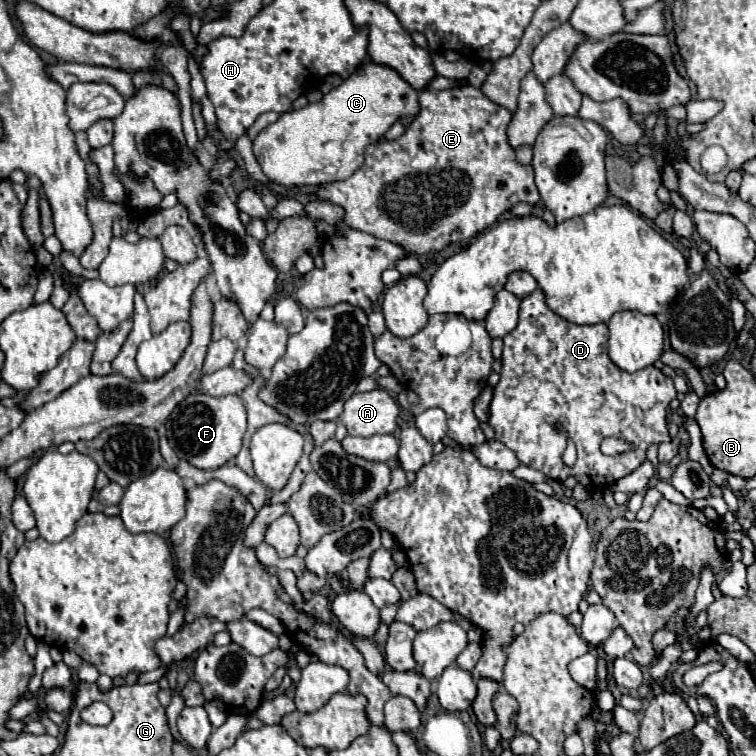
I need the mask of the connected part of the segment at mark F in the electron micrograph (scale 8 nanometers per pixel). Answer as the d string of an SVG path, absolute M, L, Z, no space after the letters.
M204 393L188 395L166 419L166 437L174 453L198 469L218 469L234 459L246 433L246 409L238 395L210 397Z

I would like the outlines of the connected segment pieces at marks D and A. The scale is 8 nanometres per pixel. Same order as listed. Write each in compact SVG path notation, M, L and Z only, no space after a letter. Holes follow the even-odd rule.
M540 289L532 291L520 303L518 327L504 337L502 353L502 371L500 381L494 387L494 397L490 403L488 425L496 433L496 441L504 443L516 453L516 457L556 481L574 477L588 491L612 487L618 479L632 473L644 459L650 441L670 441L666 429L666 409L676 397L676 389L670 377L666 377L654 365L640 369L636 373L626 373L618 369L608 357L608 327L606 323L596 325L574 325L556 315L546 307L544 295ZM604 437L622 437L636 445L634 451L606 457L600 453L600 441ZM568 441L576 445L578 459L572 467L566 467L562 455Z
M386 389L354 393L346 403L338 421L350 435L370 437L378 433L394 433L398 427L398 403Z

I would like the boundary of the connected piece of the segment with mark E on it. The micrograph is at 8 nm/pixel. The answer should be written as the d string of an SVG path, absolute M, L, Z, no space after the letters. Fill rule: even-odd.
M464 85L464 87L454 87L454 89L444 89L444 91L430 91L430 89L424 89L424 91L420 91L420 97L418 97L418 103L420 103L420 111L418 111L418 115L416 115L416 117L414 117L414 121L412 121L412 125L410 125L410 127L408 127L408 129L406 129L406 131L404 131L404 135L400 135L400 137L398 137L398 139L394 139L394 141L376 141L376 143L372 143L372 145L368 145L368 147L366 147L366 151L364 151L364 165L362 165L362 167L360 167L360 169L356 169L356 173L354 173L354 175L352 175L352 177L348 177L348 179L344 179L344 181L334 181L334 183L326 183L326 185L320 185L320 187L316 187L316 193L314 193L314 195L316 195L316 197L318 197L318 199L322 199L322 201L330 201L330 203L334 203L334 205L340 205L340 207L342 207L342 209L344 209L344 221L342 221L342 225L346 225L346 227L350 227L350 229L356 229L356 231L362 231L362 233L368 233L368 235L374 235L374 237L378 237L378 239L384 239L384 241L390 241L390 243L396 243L396 245L400 245L400 247L402 247L402 249L404 249L404 251L408 251L408 253L414 253L414 255L426 255L426 253L432 253L432 251L442 251L442 249L444 249L444 247L448 247L448 245L450 245L450 243L452 243L452 241L468 241L468 239L470 239L470 237L474 237L474 235L478 235L478 233L482 233L482 231L484 231L484 229L486 229L486 227L490 227L490 225L494 225L494 223L496 223L496 221L498 221L498 217L502 217L502 213L506 213L506 211L510 211L510 209L512 209L512 207L514 207L514 205L516 205L516 203L520 203L520 201L526 201L526 203L538 203L538 201L540 201L540 193L538 193L538 187L536 187L536 183L534 183L534 169L532 169L532 165L522 165L522 163L518 163L518 161L516 161L516 149L514 149L514 147L512 147L512 145L510 145L510 143L508 143L508 133L506 133L506 129L508 129L508 125L510 125L510 121L512 121L512 113L510 113L510 111L506 111L506 109L504 109L504 107L498 107L498 105L496 105L496 103L492 103L492 101L490 101L490 99L488 99L488 97L486 97L486 95L484 95L484 93L482 93L482 91L480 91L480 89L478 89L478 87L472 87L472 85ZM418 155L420 155L420 157L424 157L424 163L420 163L420 167L416 167L416 165L418 165L418 163L414 163L414 161L418 161L418 159L416 159L416 157L418 157Z

